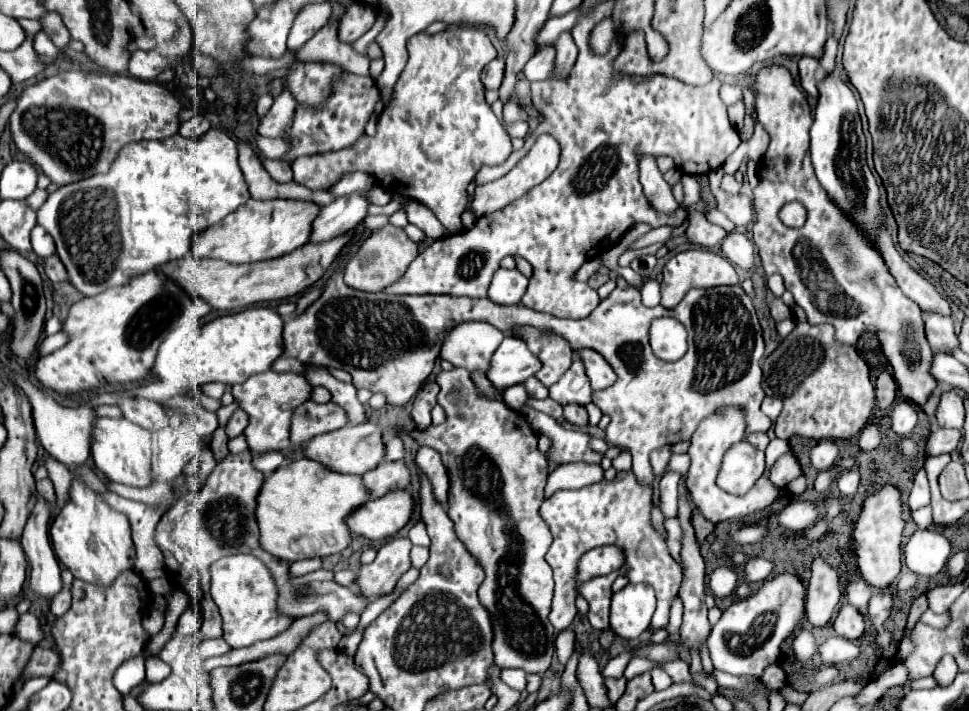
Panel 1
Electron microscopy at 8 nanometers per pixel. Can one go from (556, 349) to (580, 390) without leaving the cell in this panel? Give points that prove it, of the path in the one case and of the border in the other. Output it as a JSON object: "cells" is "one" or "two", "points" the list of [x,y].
{"cells":"two","points":[[549,389],[556,382],[558,382],[558,380],[560,380],[560,378],[564,375],[564,372],[567,372],[570,369],[575,351]]}

